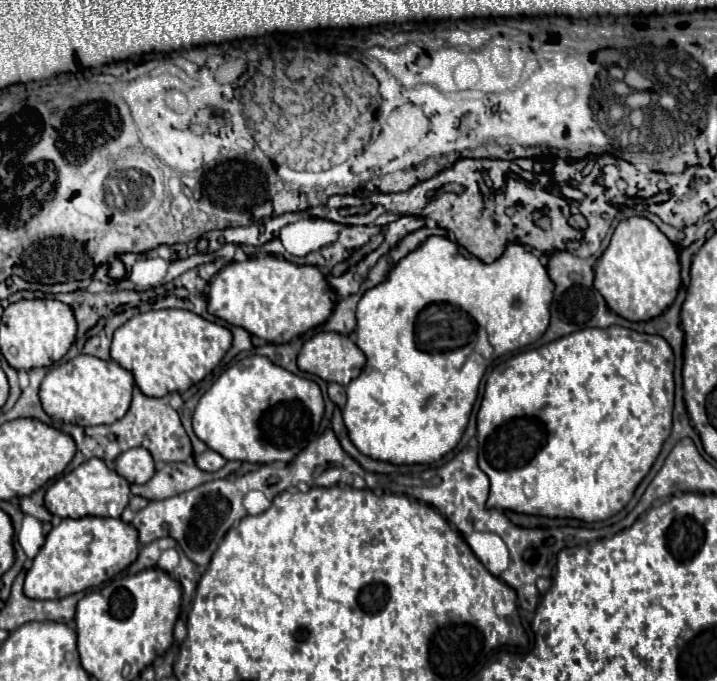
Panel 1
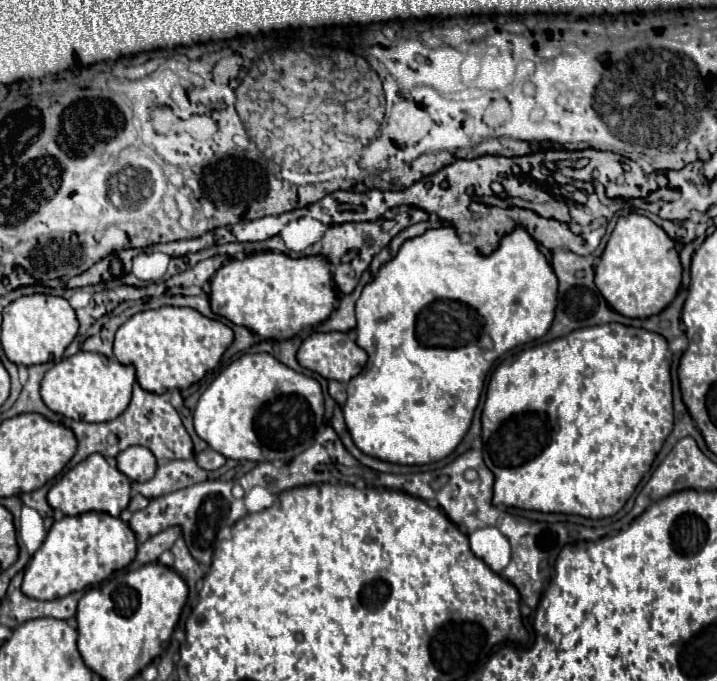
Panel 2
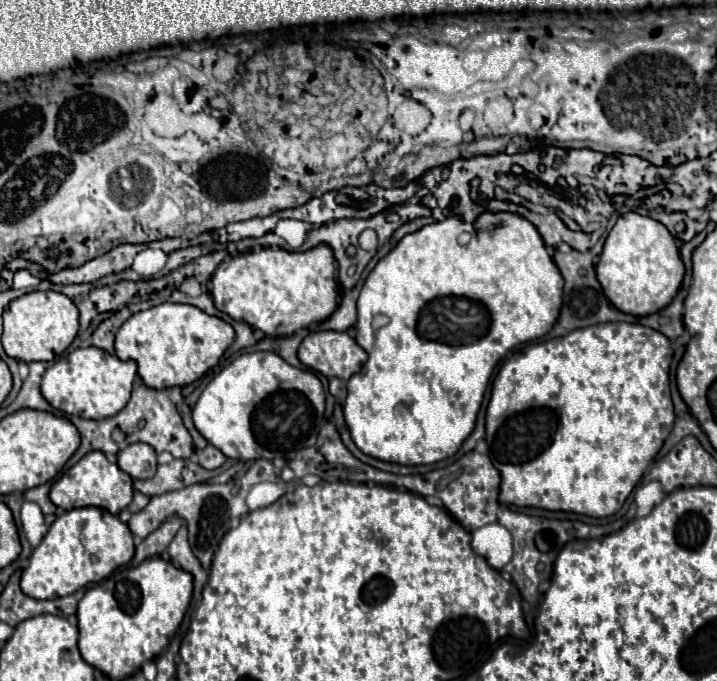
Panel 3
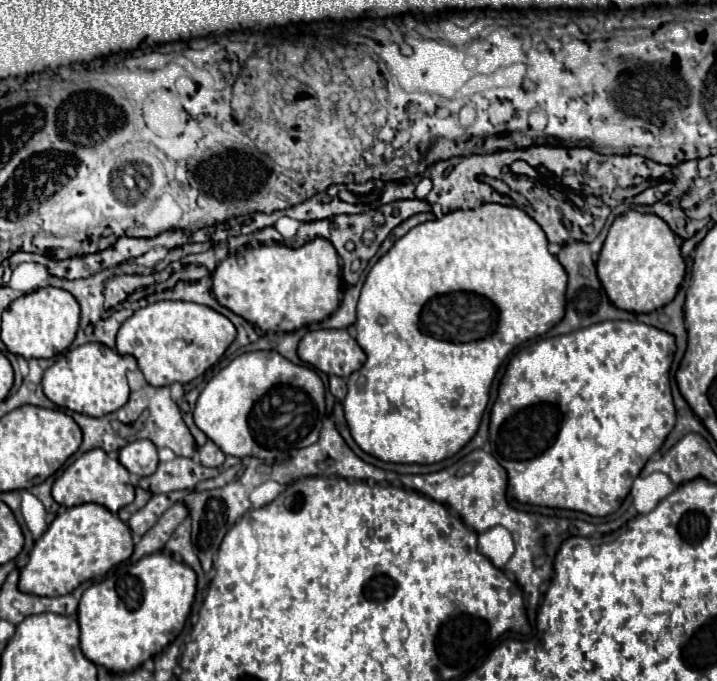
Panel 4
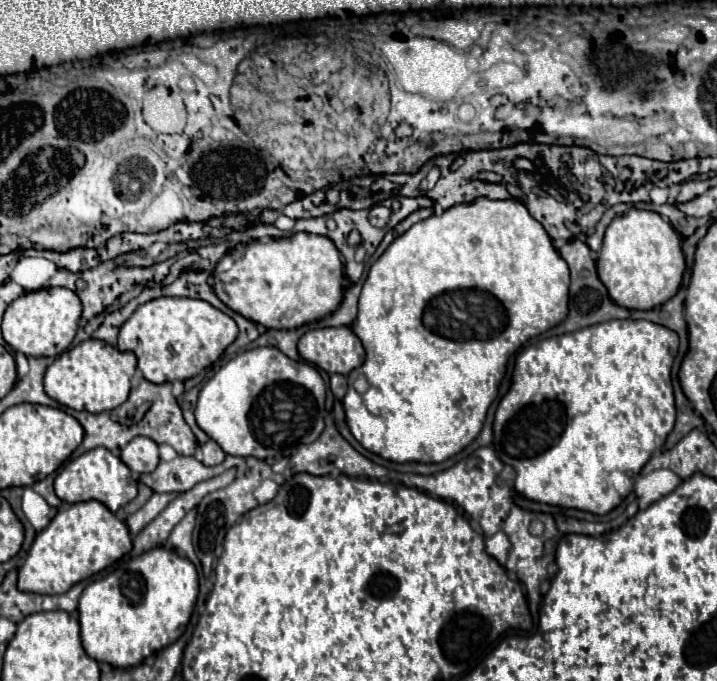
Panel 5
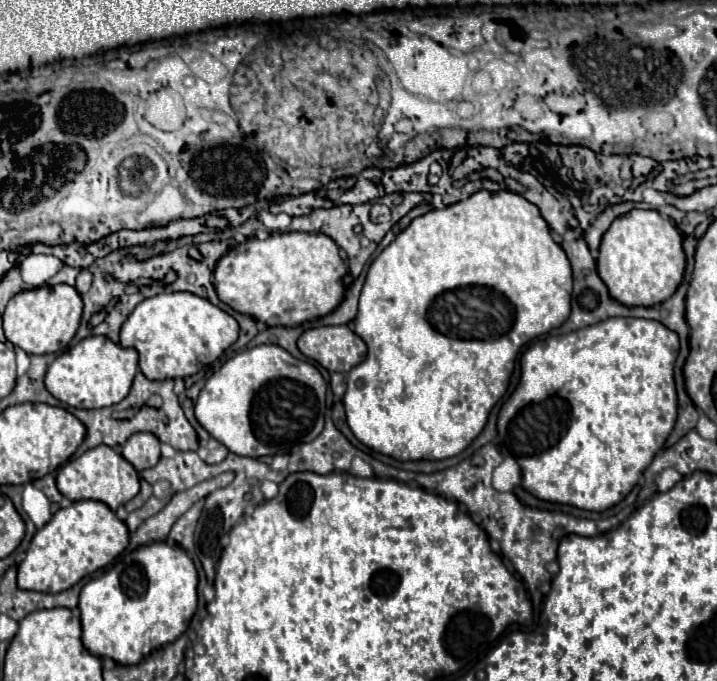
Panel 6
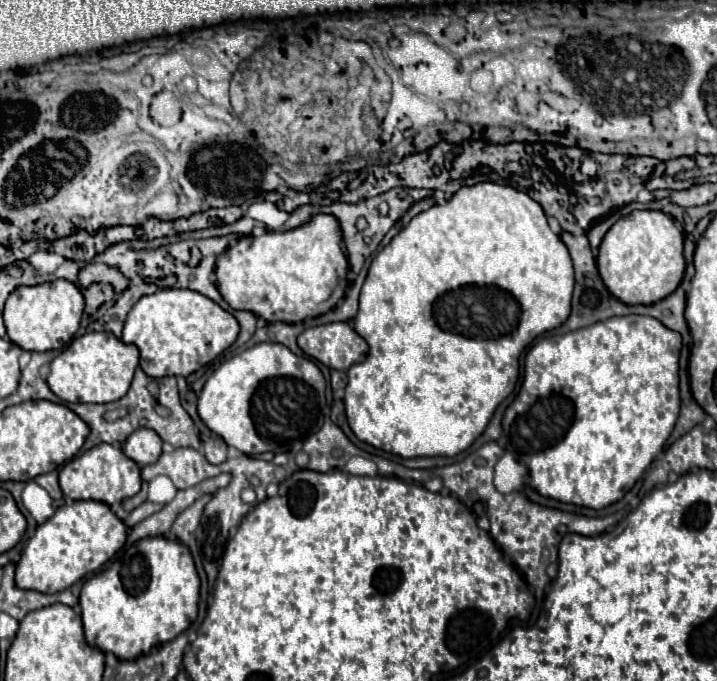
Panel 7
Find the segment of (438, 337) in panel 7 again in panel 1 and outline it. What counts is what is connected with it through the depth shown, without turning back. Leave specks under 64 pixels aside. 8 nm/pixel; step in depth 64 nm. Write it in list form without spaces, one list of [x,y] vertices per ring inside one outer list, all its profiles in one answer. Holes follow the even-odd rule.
[[[438,236],[428,238],[420,248],[416,248],[416,252],[410,252],[404,260],[400,260],[400,264],[394,266],[394,270],[390,272],[390,276],[384,284],[378,284],[376,288],[368,290],[362,296],[362,300],[358,302],[358,310],[356,310],[356,320],[358,320],[356,346],[364,352],[366,364],[362,368],[362,374],[356,380],[352,380],[346,388],[348,402],[346,402],[344,412],[342,412],[344,414],[344,424],[348,428],[352,444],[364,456],[370,456],[370,458],[382,460],[382,462],[390,462],[390,464],[430,464],[430,462],[440,460],[462,438],[462,434],[466,430],[466,424],[468,424],[468,416],[470,416],[472,406],[474,406],[474,400],[478,396],[480,380],[482,380],[482,376],[486,372],[486,366],[488,366],[488,360],[480,352],[476,352],[476,348],[474,348],[478,344],[478,330],[480,328],[486,330],[490,346],[500,346],[500,350],[494,348],[496,350],[494,356],[502,356],[502,354],[514,352],[518,348],[524,348],[524,346],[536,342],[546,332],[548,320],[550,320],[550,312],[548,312],[550,300],[552,300],[552,280],[548,280],[546,268],[540,262],[540,258],[534,252],[530,252],[526,246],[508,244],[508,248],[506,248],[504,256],[500,256],[500,260],[496,260],[492,264],[484,264],[476,258],[468,258],[468,256],[460,254],[458,246],[454,242],[450,242],[448,238],[438,238]]]

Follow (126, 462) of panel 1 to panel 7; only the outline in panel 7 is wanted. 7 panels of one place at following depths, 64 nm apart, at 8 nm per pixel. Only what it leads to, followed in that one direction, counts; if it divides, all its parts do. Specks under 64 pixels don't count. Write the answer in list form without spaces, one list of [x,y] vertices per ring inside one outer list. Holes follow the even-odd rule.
[[[138,428],[122,446],[124,454],[140,466],[154,464],[162,454],[162,440],[150,428]]]

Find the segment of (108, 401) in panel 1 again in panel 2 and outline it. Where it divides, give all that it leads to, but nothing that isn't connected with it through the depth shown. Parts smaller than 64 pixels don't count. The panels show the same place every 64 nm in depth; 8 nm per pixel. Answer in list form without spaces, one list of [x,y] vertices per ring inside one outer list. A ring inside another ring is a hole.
[[[78,352],[54,364],[42,380],[40,396],[44,404],[66,418],[82,422],[110,422],[118,418],[130,404],[134,386],[134,368],[94,352]]]

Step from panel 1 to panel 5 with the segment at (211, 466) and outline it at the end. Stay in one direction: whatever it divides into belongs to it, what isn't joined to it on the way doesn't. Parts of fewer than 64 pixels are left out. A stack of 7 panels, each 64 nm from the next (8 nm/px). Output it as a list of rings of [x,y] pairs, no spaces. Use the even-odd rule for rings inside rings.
[[[208,440],[208,442],[202,446],[202,464],[204,464],[204,466],[222,464],[224,458],[226,458],[224,450],[222,450],[214,440]]]

